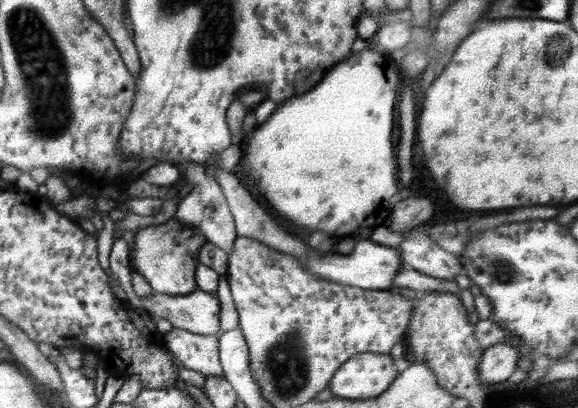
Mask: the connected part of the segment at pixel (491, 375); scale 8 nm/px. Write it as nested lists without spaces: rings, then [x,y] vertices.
[[[499,342],[482,350],[478,365],[478,378],[482,384],[507,381],[517,366],[518,349],[508,342]]]

